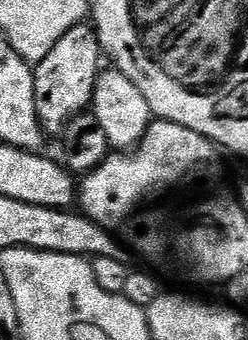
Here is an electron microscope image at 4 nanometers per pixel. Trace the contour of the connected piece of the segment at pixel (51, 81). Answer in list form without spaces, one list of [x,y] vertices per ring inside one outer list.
[[[79,24],[68,28],[52,52],[44,56],[34,67],[34,87],[36,88],[36,112],[47,135],[61,135],[66,125],[77,118],[94,101],[94,82],[104,62],[104,51],[98,42],[98,31],[90,24]]]

